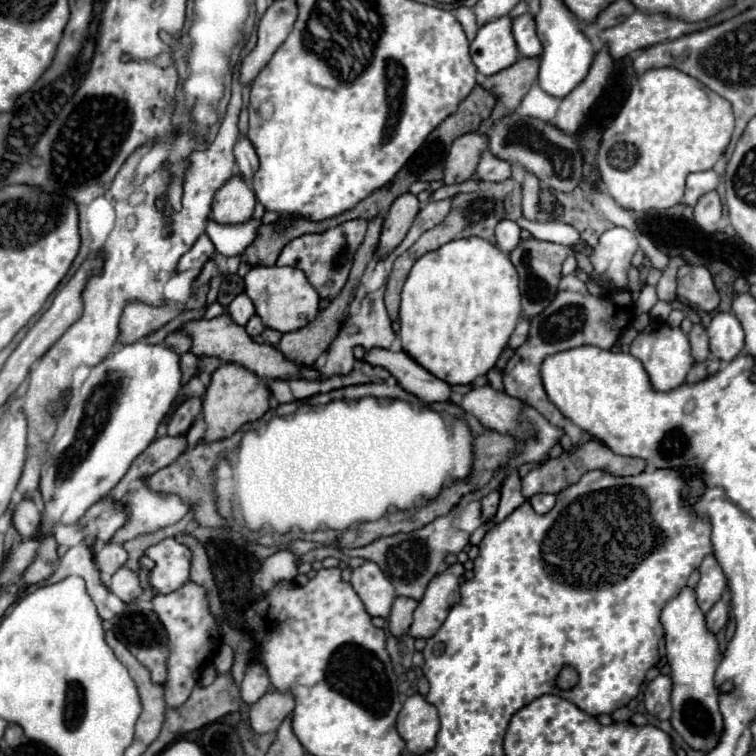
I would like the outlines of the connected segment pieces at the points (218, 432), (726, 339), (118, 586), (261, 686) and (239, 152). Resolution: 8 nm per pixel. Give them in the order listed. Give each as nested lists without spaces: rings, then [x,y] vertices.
[[[222,363],[212,373],[210,385],[206,389],[206,395],[202,399],[202,419],[204,419],[204,435],[202,441],[220,441],[230,435],[234,435],[242,425],[250,421],[258,421],[266,411],[264,411],[264,395],[266,395],[266,411],[270,407],[270,391],[266,383],[250,373],[248,369],[236,365],[236,363]]]
[[[716,313],[708,325],[710,351],[724,363],[730,363],[744,349],[744,331],[732,313]]]
[[[120,567],[110,581],[110,593],[114,593],[116,597],[120,597],[124,603],[130,603],[132,599],[136,599],[142,593],[140,581],[136,577],[136,573],[132,573],[126,567]]]
[[[252,661],[246,669],[246,675],[244,675],[244,681],[240,685],[240,695],[242,699],[248,703],[248,705],[254,705],[262,695],[266,695],[270,689],[270,679],[266,675],[266,669]]]
[[[238,139],[236,147],[234,147],[234,157],[238,163],[238,171],[242,175],[242,179],[250,181],[254,177],[254,173],[258,171],[258,157],[256,151],[252,147],[252,143],[248,143],[248,139]]]

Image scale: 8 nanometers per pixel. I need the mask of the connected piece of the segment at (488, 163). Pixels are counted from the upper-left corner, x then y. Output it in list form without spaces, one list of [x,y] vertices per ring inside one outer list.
[[[484,151],[476,167],[476,177],[480,181],[504,181],[512,177],[512,167],[510,163],[500,163],[500,159],[492,159],[492,155]]]

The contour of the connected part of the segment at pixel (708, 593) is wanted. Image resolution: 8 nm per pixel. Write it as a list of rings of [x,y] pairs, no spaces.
[[[708,555],[700,565],[700,581],[696,585],[696,599],[704,613],[712,609],[712,605],[722,597],[726,589],[726,575],[716,561],[714,555]]]

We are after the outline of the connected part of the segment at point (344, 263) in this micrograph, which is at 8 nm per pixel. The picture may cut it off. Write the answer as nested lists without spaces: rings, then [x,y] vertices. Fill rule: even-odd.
[[[352,219],[338,227],[328,229],[324,233],[296,237],[282,249],[282,255],[278,257],[276,265],[278,267],[298,267],[306,275],[310,285],[316,289],[316,293],[322,299],[332,301],[342,291],[342,287],[348,279],[348,273],[350,273],[352,261],[354,261],[354,253],[364,239],[366,227],[368,227],[366,219]]]

